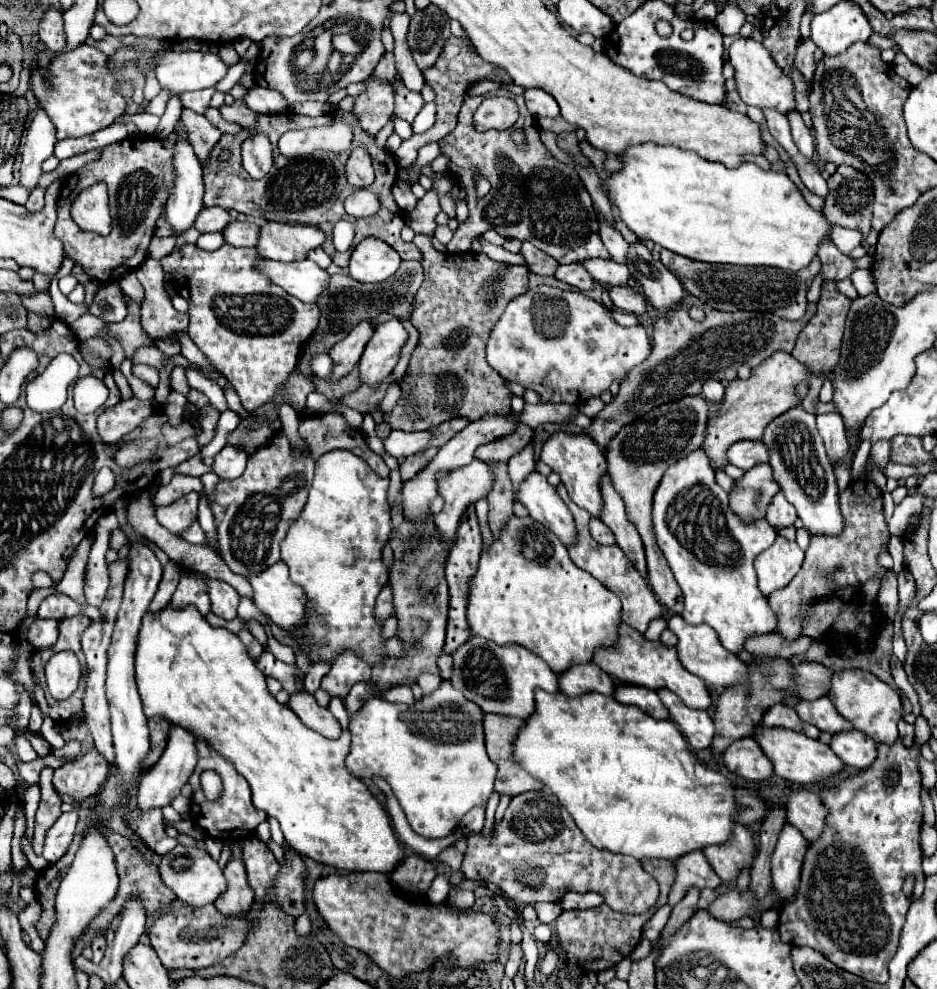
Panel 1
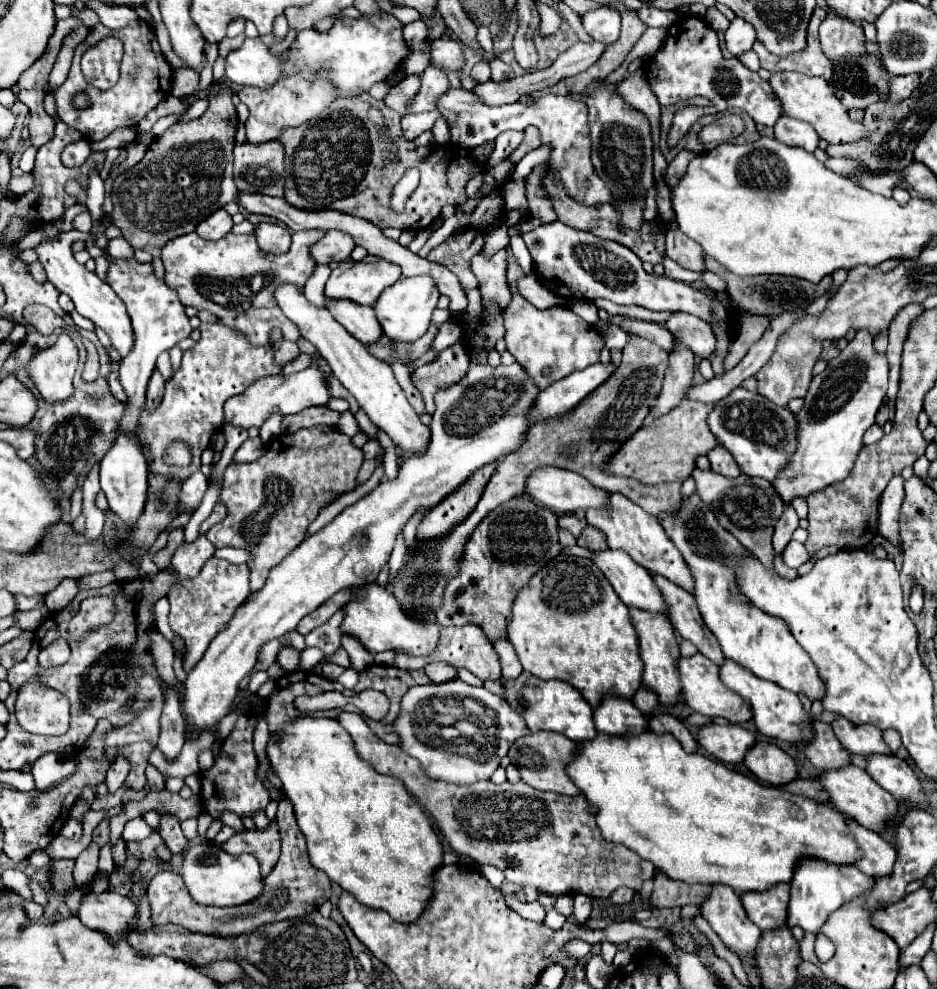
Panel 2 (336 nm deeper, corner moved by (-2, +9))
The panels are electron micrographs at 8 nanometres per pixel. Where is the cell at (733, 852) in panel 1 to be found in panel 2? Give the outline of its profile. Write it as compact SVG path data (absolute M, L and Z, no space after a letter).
M778 884L768 892L746 892L742 896L742 906L760 930L782 928L782 924L786 924L786 904L790 902L788 894L788 884Z

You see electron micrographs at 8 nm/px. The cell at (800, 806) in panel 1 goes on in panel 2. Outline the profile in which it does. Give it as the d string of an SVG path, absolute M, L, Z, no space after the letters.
M848 820L848 826L854 832L854 838L864 852L864 856L856 862L858 870L862 870L866 876L872 876L872 878L888 876L896 860L896 850L892 848L892 844L886 842L876 832L868 832L854 820Z

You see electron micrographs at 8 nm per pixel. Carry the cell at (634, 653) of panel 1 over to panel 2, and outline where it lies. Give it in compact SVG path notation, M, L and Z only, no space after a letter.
M696 654L692 658L680 658L680 682L682 682L682 696L686 700L686 704L700 714L706 716L718 716L718 718L726 718L728 722L736 722L736 724L744 724L752 720L752 708L750 704L736 694L734 690L726 688L718 676L718 666L712 660L706 660L706 656Z

